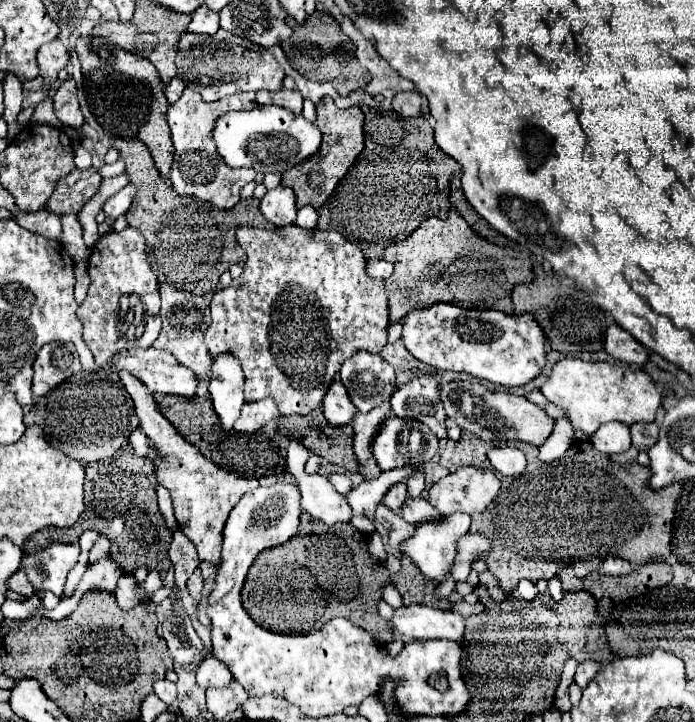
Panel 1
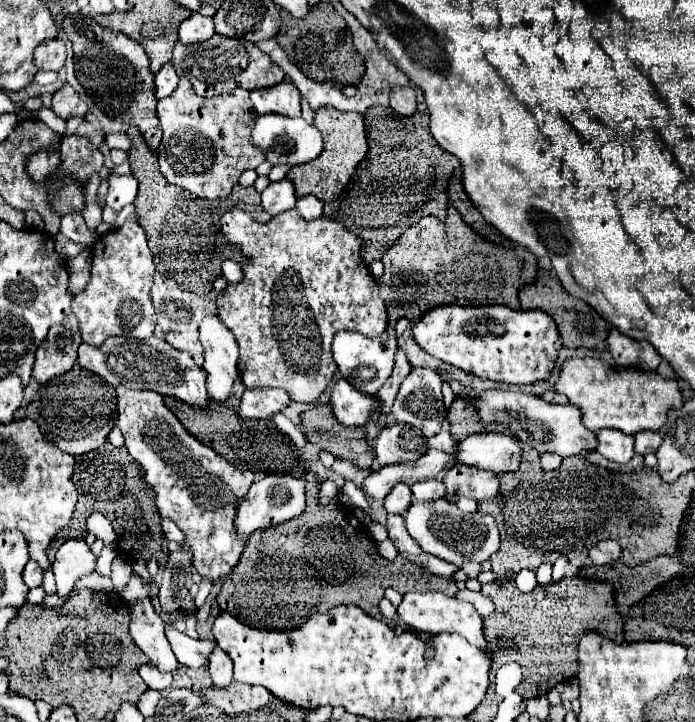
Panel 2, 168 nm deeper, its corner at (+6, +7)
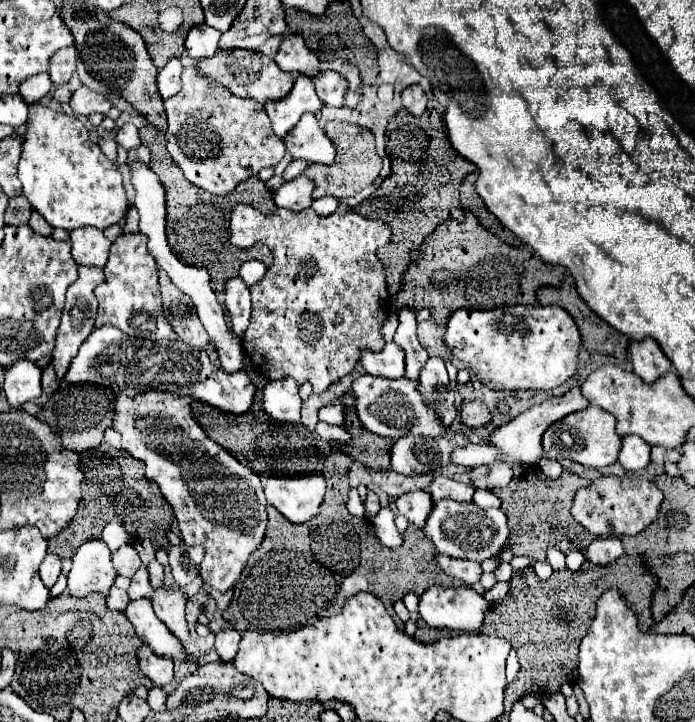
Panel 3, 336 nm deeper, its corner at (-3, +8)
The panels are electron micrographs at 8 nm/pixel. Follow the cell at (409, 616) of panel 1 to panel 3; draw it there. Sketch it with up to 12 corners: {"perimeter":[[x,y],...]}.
{"perimeter":[[468,585],[430,587],[420,617],[476,631],[490,605]]}

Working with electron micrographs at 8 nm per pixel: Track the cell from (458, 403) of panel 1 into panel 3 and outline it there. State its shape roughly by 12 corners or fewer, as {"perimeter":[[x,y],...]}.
{"perimeter":[[594,405],[546,429],[548,459],[616,463],[622,437]]}

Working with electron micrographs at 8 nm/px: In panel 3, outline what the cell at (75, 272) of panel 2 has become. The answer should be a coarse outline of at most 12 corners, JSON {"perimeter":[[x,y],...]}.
{"perimeter":[[82,265],[66,291],[52,365],[60,379],[94,331],[102,269]]}

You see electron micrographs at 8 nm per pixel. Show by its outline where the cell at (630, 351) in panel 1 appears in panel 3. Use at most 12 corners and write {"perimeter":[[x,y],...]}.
{"perimeter":[[650,337],[630,343],[634,373],[652,383],[672,369]]}

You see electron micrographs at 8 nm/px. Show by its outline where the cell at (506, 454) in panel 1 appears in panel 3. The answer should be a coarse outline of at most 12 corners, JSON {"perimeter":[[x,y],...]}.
{"perimeter":[[580,387],[524,411],[490,435],[460,447],[454,463],[520,465],[542,459],[542,435],[588,407]]}

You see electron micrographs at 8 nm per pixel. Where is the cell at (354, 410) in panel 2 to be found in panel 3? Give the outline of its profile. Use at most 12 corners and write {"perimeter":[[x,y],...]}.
{"perimeter":[[360,375],[362,425],[380,437],[452,437],[418,379]]}

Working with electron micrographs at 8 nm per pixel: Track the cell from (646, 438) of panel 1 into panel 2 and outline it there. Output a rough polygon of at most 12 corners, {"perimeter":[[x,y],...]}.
{"perimeter":[[651,430],[637,432],[635,452],[657,452],[661,434]]}

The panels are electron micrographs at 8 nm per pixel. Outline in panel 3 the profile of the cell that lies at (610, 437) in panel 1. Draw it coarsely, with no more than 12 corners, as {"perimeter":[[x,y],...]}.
{"perimeter":[[636,435],[622,439],[618,463],[640,471],[650,463],[650,445]]}

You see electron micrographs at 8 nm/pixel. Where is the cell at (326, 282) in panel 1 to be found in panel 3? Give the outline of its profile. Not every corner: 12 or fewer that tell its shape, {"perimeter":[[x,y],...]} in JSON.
{"perimeter":[[236,205],[266,243],[244,349],[314,393],[384,347],[376,251],[392,229],[340,205]]}

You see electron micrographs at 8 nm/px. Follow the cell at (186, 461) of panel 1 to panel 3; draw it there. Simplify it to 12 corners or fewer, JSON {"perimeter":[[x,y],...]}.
{"perimeter":[[118,395],[112,427],[224,593],[264,539],[260,477],[194,397]]}

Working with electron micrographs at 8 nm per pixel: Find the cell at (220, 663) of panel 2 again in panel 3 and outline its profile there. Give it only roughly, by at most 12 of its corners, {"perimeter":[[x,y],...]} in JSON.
{"perimeter":[[220,629],[216,651],[222,661],[234,661],[240,633],[236,629]]}

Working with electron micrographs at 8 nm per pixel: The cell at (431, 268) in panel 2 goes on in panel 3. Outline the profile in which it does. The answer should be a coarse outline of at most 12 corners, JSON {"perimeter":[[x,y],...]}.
{"perimeter":[[466,211],[414,253],[396,309],[538,305],[564,267]]}

